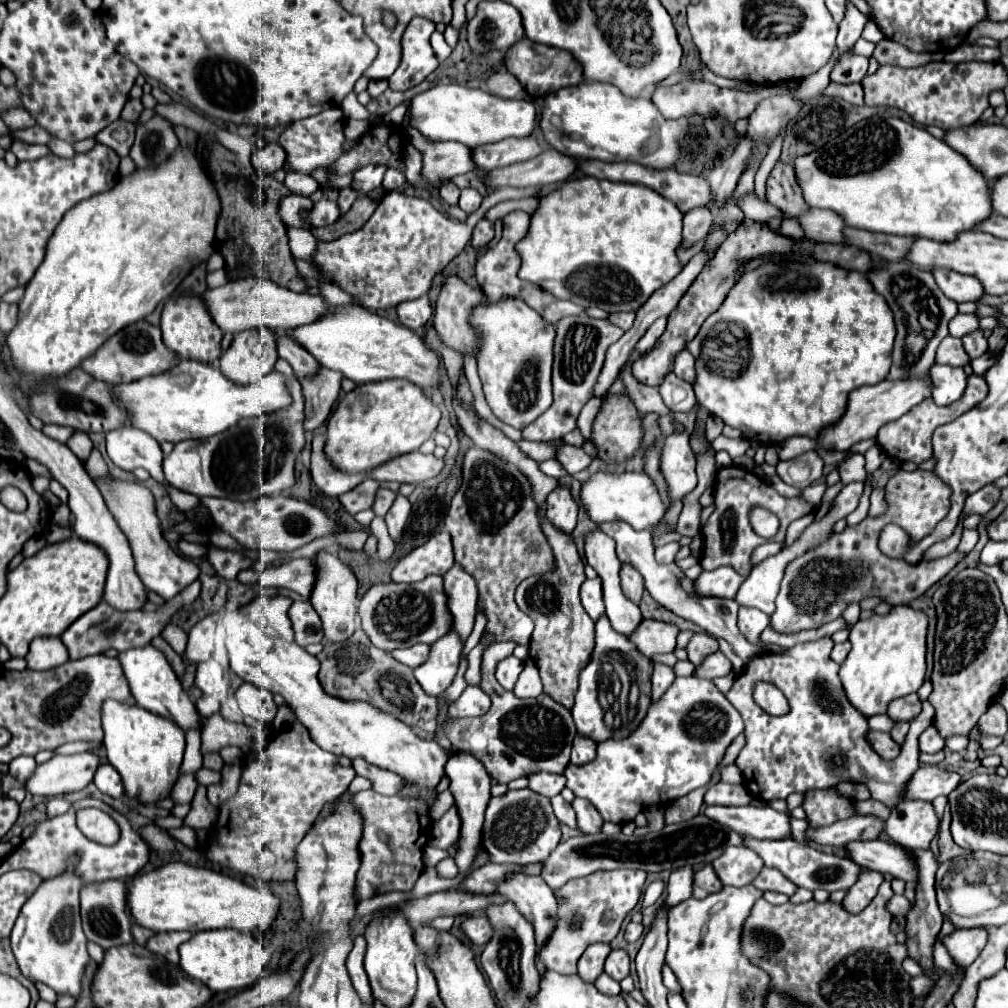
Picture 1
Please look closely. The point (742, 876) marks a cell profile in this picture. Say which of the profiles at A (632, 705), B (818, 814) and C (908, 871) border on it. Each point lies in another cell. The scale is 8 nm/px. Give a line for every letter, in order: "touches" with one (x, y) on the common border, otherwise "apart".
A: apart
B: apart
C: apart

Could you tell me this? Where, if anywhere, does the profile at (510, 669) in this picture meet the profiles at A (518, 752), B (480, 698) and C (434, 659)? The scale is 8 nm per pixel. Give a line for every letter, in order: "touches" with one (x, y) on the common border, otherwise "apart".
A: touches (496, 676)
B: apart
C: apart

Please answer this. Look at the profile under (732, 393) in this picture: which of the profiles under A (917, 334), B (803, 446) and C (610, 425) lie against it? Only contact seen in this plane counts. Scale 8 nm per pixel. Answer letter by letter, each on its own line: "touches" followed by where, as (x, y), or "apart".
A: touches (893, 318)
B: touches (794, 436)
C: apart

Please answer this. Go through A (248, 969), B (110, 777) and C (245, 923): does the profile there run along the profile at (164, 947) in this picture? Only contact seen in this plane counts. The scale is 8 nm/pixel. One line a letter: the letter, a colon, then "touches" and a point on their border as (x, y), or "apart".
A: touches (180, 946)
B: apart
C: touches (174, 930)

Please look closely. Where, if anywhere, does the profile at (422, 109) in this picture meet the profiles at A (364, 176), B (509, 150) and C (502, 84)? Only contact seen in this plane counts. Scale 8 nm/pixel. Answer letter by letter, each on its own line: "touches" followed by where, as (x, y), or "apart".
A: apart
B: touches (502, 139)
C: touches (499, 95)

